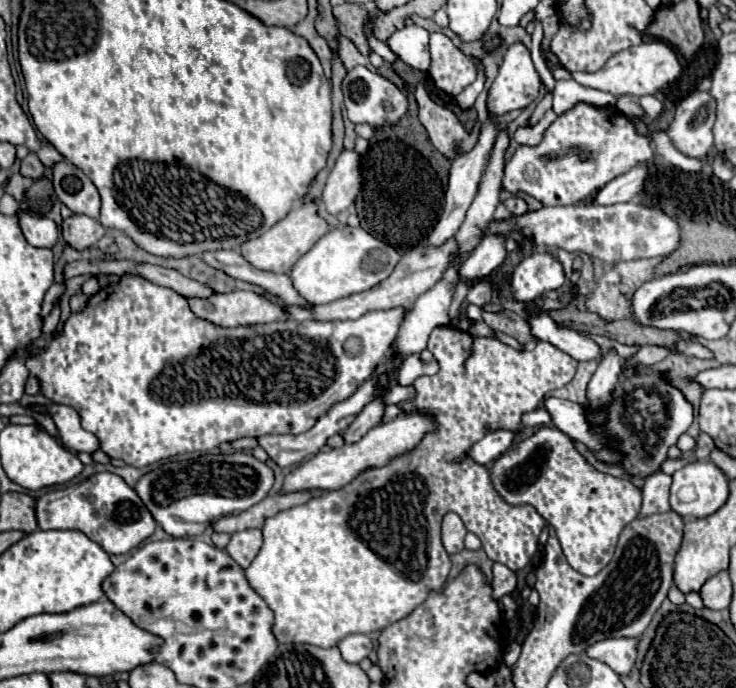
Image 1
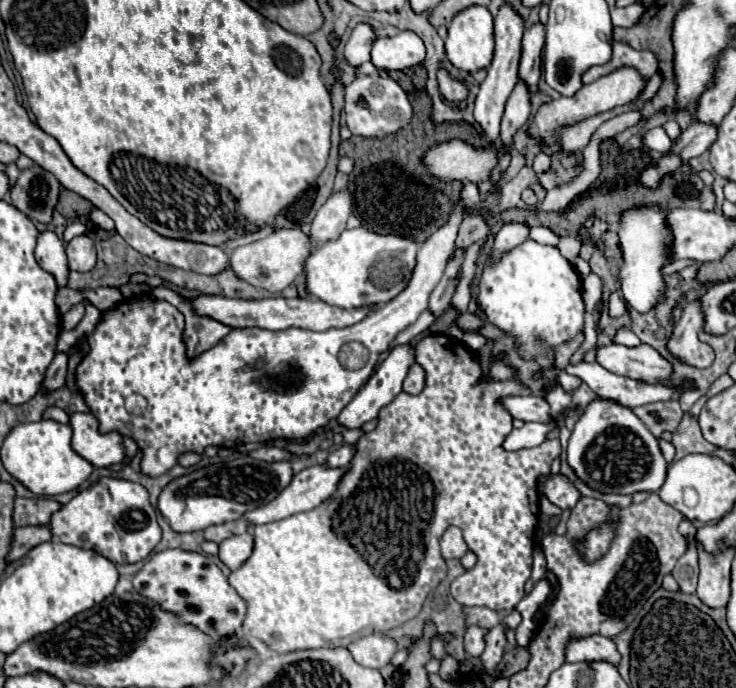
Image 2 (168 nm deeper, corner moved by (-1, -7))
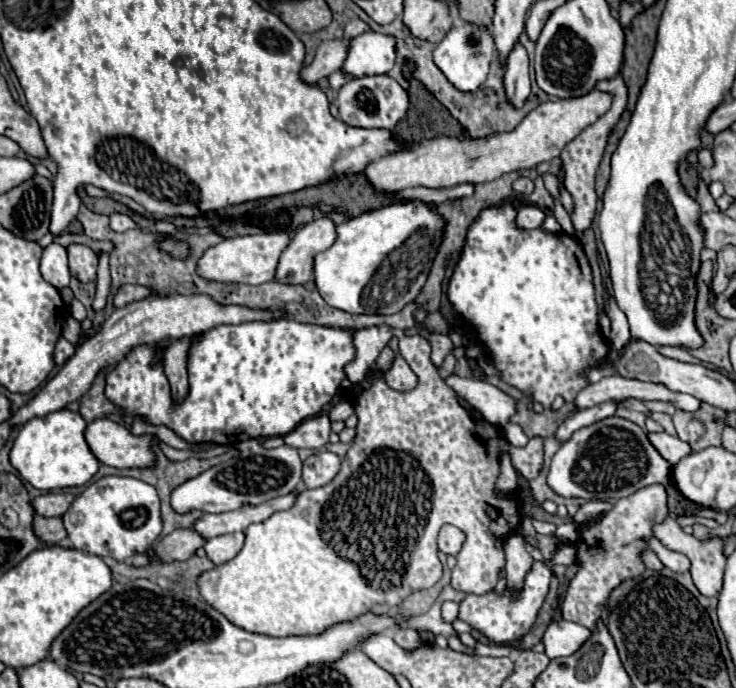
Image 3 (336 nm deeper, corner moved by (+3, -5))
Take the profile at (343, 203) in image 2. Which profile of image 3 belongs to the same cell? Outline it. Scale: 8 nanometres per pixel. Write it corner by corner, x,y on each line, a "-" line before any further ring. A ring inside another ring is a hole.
328,216
302,226
278,260
276,282
306,284
308,280
312,280
314,256
322,250
328,250
334,244
334,240
336,224

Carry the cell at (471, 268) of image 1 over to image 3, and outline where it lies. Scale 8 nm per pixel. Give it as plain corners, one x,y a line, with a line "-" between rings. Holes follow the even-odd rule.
522,206
518,210
516,224
520,228
538,228
538,226
542,226
544,218
546,218
546,212
540,210
538,206

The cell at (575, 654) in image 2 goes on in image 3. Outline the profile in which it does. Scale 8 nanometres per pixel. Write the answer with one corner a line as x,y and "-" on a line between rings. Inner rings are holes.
554,620
548,630
544,632
544,652
548,658
558,658
558,656
570,656
574,654
584,640
590,636
590,630
568,620

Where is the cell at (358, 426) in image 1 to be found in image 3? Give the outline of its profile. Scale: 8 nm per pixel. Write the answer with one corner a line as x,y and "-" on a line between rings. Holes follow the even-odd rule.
316,452
304,460
302,482
306,488
320,488
328,484
340,470
340,458
332,452

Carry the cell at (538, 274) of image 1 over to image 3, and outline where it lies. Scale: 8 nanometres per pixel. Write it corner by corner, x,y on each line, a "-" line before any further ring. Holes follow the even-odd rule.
510,202
482,208
466,234
460,260
448,280
446,298
454,312
472,328
476,342
488,352
490,362
506,384
518,388
544,408
550,408
558,394
572,404
576,394
590,384
586,374
602,366
610,354
610,344
604,342
598,328
592,270
582,244
574,236
552,234
542,228
518,228
514,222
516,212
516,206

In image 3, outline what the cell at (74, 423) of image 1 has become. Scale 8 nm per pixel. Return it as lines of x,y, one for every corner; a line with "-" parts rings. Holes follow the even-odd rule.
108,418
94,420
86,428
86,440
94,456
114,468
154,468
156,452
152,450
152,436
134,436
128,428

